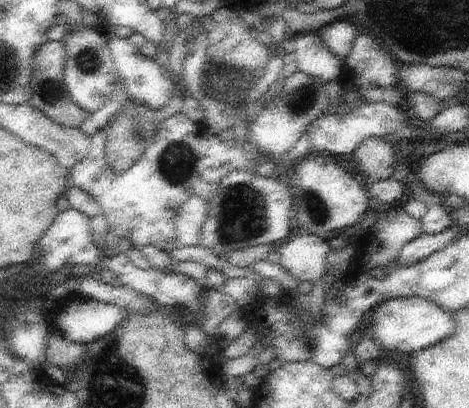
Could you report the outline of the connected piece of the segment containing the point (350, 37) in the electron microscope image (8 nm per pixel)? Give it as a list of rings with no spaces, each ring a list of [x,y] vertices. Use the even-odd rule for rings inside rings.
[[[343,19],[327,25],[319,35],[331,53],[341,62],[345,62],[352,51],[357,29],[353,23],[349,23],[349,19]]]

